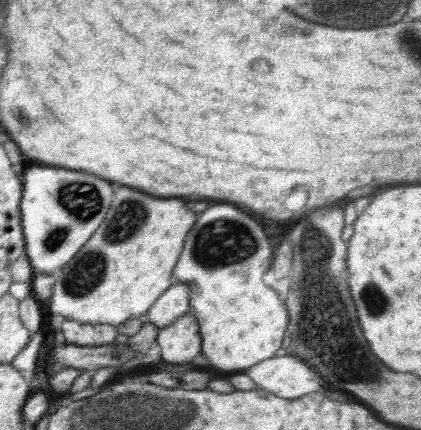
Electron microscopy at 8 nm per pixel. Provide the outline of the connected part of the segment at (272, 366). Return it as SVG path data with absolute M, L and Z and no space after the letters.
M275 355L258 362L244 373L258 387L281 398L299 398L310 392L325 389L324 380L319 378L318 372L297 356Z

